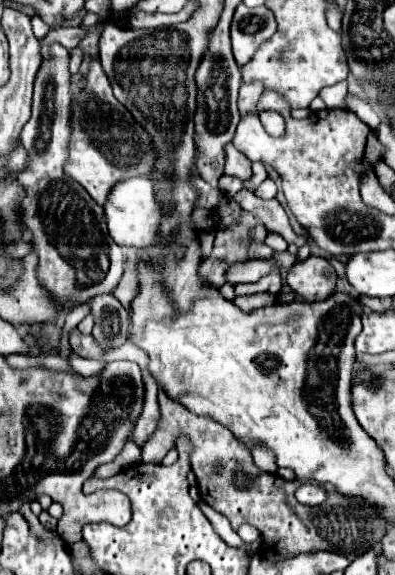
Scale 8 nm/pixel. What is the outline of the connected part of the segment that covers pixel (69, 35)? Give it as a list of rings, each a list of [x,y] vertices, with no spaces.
[[[69,27],[69,29],[59,29],[59,31],[49,31],[47,37],[41,41],[41,57],[47,62],[50,60],[49,45],[51,43],[64,43],[64,45],[77,47],[81,37],[85,35],[85,29],[81,27]]]

